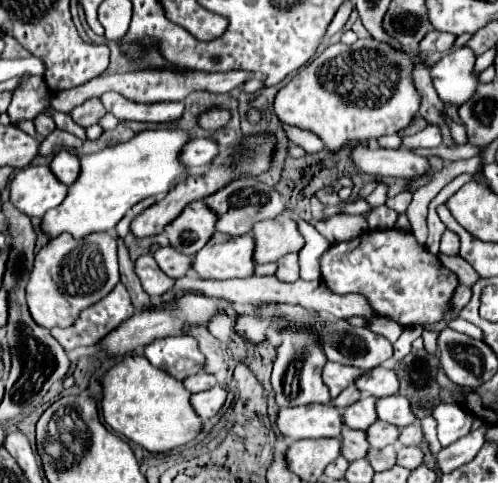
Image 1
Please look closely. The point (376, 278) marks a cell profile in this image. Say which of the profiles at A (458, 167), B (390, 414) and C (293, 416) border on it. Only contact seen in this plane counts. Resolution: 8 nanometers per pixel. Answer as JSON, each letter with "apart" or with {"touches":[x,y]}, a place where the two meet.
{"A":{"touches":[416,239]},"B":"apart","C":"apart"}

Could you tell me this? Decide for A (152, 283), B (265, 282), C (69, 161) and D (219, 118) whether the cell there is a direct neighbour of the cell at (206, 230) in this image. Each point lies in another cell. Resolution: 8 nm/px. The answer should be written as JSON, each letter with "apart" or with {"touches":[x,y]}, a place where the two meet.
{"A":"apart","B":"apart","C":"apart","D":"apart"}

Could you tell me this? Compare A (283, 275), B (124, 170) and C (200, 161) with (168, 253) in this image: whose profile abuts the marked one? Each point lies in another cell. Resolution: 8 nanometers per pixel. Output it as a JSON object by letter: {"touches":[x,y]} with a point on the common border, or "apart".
{"A":"apart","B":"apart","C":"apart"}

